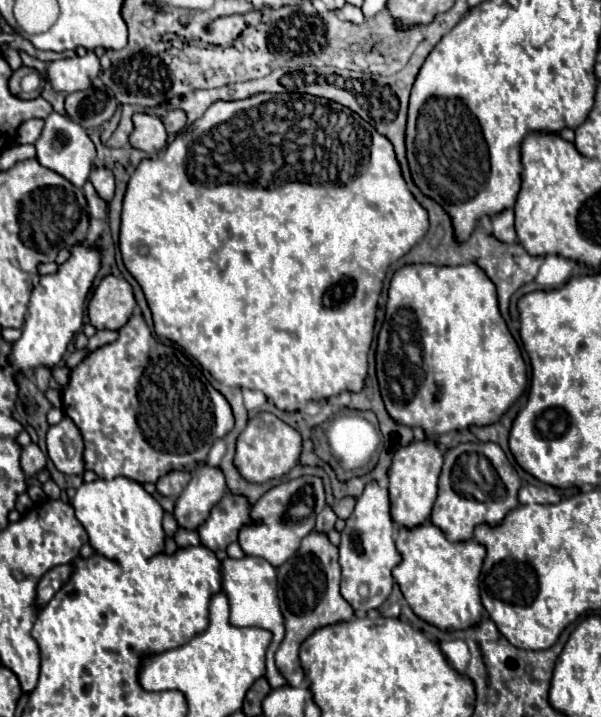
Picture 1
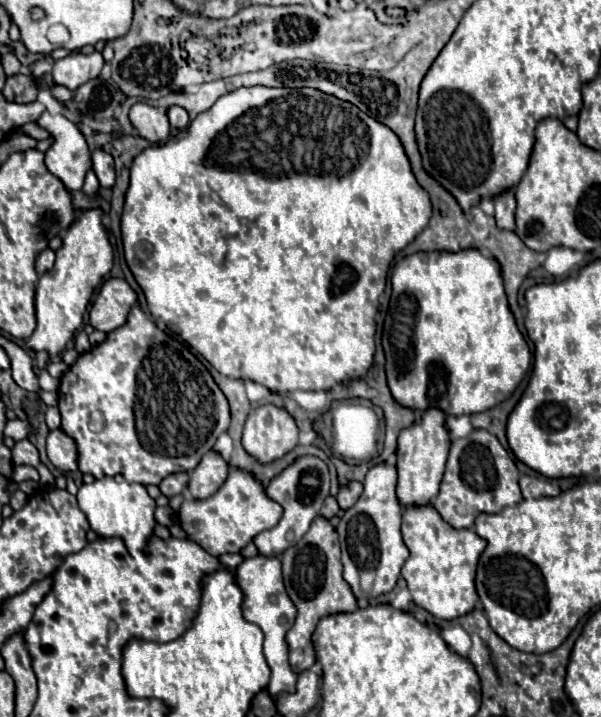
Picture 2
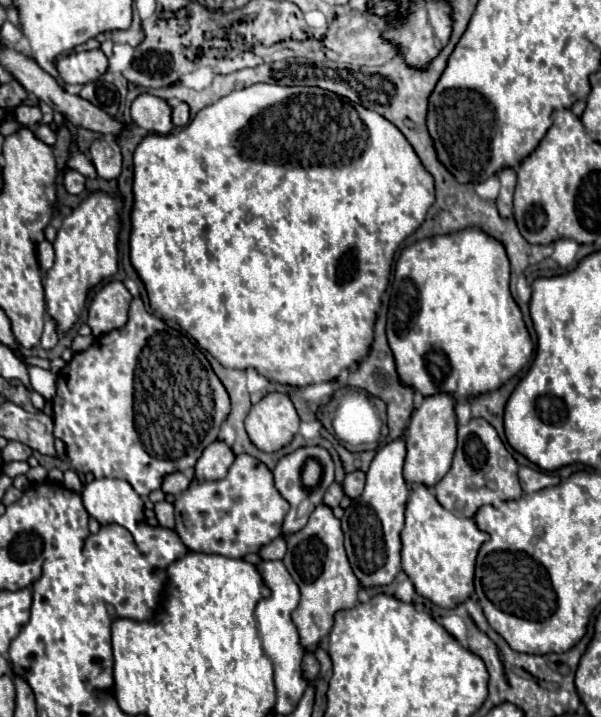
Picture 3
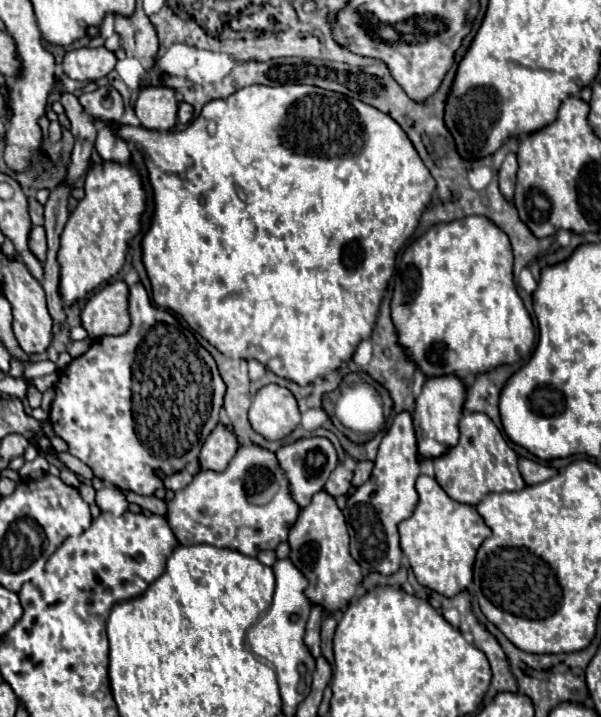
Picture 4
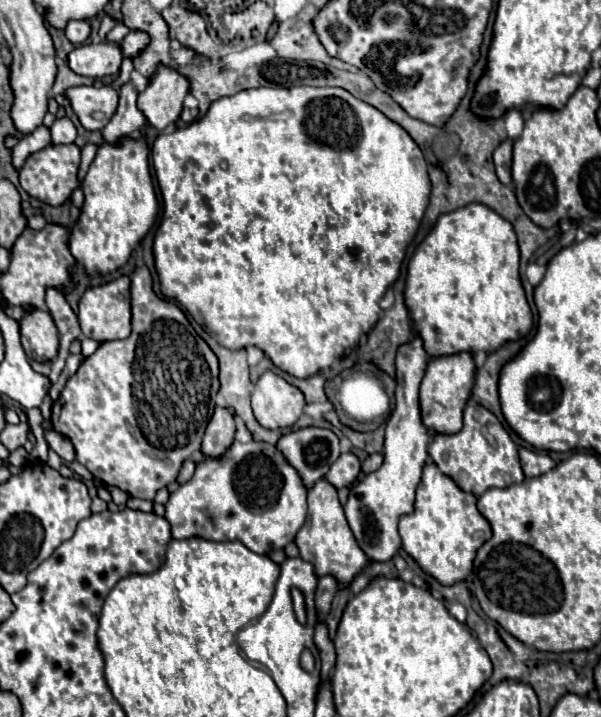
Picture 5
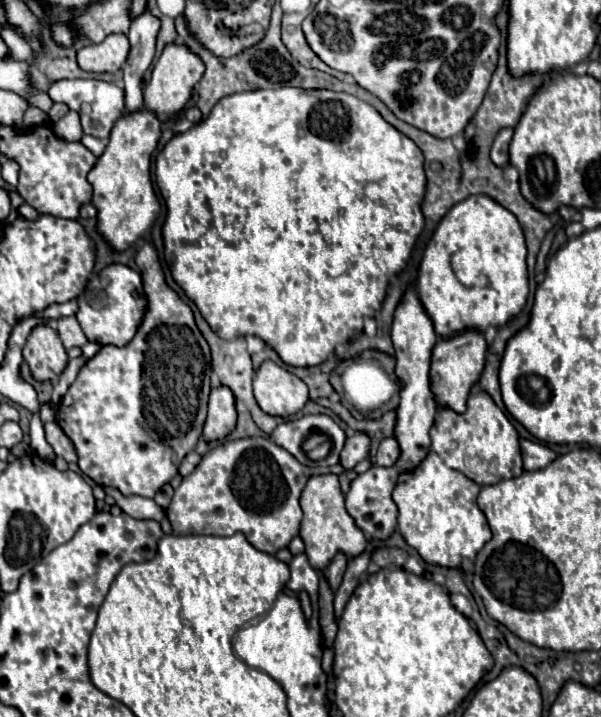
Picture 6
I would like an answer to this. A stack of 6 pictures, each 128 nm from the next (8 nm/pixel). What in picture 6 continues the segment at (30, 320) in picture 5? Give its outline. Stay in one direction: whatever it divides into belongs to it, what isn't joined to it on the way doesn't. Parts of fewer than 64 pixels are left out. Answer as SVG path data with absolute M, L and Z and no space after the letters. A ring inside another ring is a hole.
M36 326L24 346L24 360L38 382L56 382L68 364L66 348L56 330Z

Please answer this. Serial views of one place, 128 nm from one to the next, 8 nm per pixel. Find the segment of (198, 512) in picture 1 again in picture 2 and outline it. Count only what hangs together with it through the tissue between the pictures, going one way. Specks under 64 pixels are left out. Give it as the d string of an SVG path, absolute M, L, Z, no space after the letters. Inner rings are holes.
M210 450L202 456L200 464L194 468L190 476L190 492L194 498L208 498L212 496L226 480L228 474L228 462L222 458L222 454Z

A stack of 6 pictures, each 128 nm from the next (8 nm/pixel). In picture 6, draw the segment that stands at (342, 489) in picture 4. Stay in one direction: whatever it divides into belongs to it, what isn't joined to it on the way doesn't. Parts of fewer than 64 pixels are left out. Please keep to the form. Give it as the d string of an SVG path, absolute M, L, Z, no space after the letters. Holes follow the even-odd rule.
M354 432L346 438L346 444L340 452L340 464L346 470L352 470L358 462L368 458L370 454L370 436L366 432Z

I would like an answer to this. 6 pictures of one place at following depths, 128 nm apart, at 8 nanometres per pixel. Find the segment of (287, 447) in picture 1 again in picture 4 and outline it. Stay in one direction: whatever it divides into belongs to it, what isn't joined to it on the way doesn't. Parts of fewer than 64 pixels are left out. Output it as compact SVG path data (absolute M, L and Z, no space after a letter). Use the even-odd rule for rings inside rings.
M266 384L254 394L248 420L266 440L280 440L300 424L300 410L288 388Z

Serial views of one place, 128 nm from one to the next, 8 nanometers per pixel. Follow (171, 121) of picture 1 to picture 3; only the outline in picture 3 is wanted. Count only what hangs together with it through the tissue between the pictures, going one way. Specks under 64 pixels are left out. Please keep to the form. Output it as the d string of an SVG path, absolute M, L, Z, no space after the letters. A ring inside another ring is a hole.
M180 102L180 104L172 110L172 122L174 122L176 126L186 126L188 120L190 120L190 108L188 108L188 104Z

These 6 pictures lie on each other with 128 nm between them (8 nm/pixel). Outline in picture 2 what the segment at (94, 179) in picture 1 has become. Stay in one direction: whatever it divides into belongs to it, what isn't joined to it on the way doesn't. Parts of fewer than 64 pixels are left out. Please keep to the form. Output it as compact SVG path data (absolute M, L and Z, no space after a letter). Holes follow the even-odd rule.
M96 148L92 152L92 170L96 172L98 180L100 180L100 186L104 188L110 188L114 186L114 178L116 178L116 170L114 170L114 158L104 152L102 148Z

